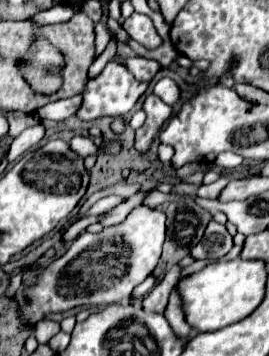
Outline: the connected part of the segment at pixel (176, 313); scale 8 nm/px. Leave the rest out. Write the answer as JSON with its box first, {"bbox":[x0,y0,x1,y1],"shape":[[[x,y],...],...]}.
{"bbox":[164,291,190,337],"shape":[[[172,291],[170,295],[170,301],[168,301],[168,307],[166,307],[166,313],[164,313],[166,321],[170,323],[172,331],[176,331],[178,337],[188,337],[190,335],[190,327],[186,325],[184,321],[184,315],[182,315],[182,309],[180,309],[180,297],[176,297],[176,293]]]}

